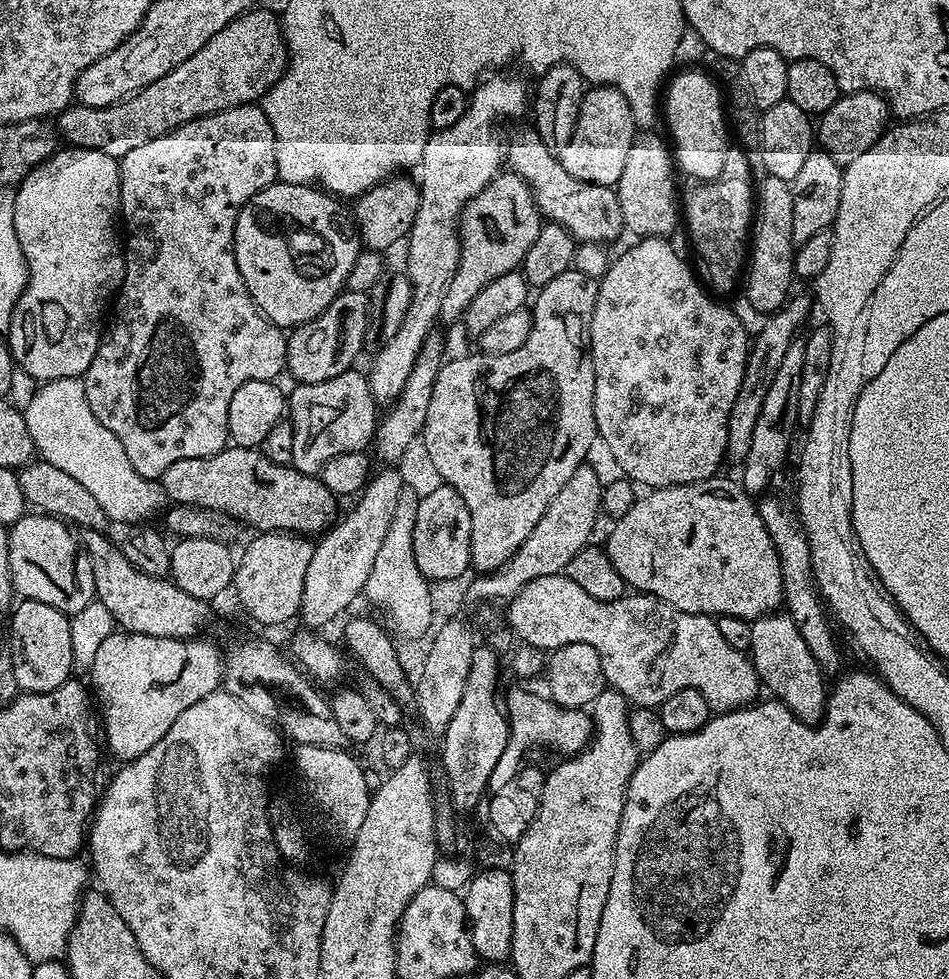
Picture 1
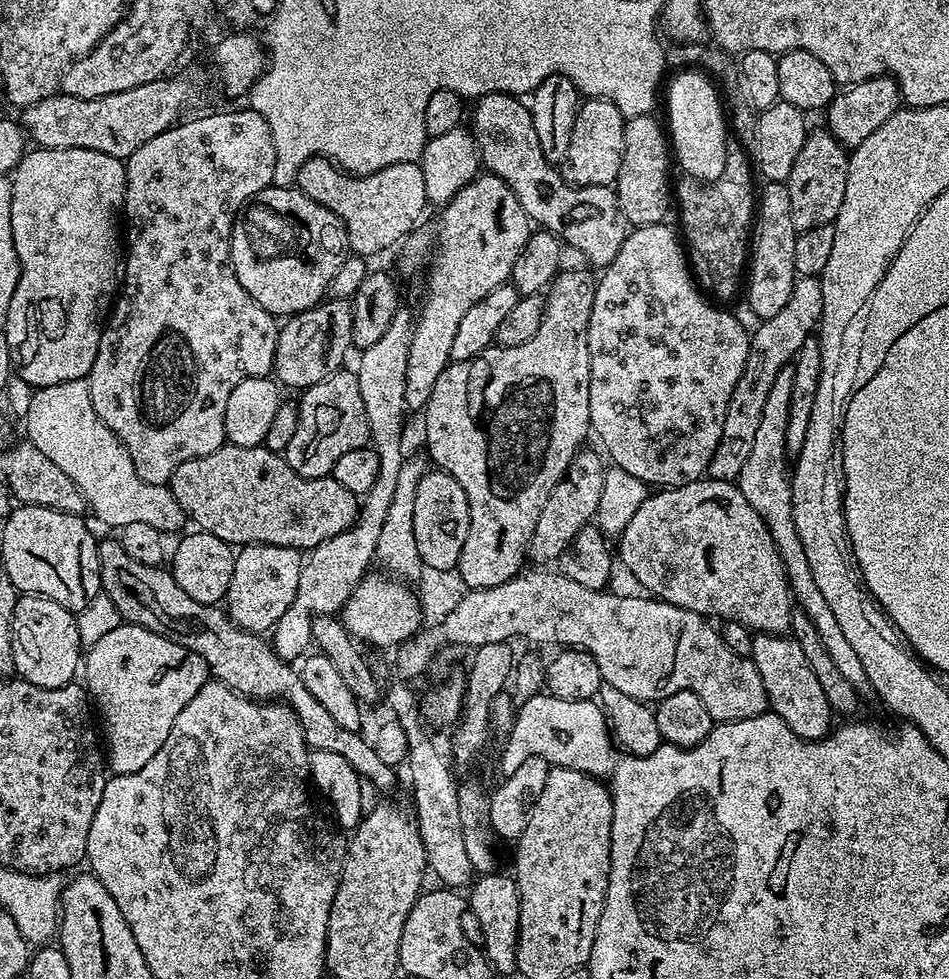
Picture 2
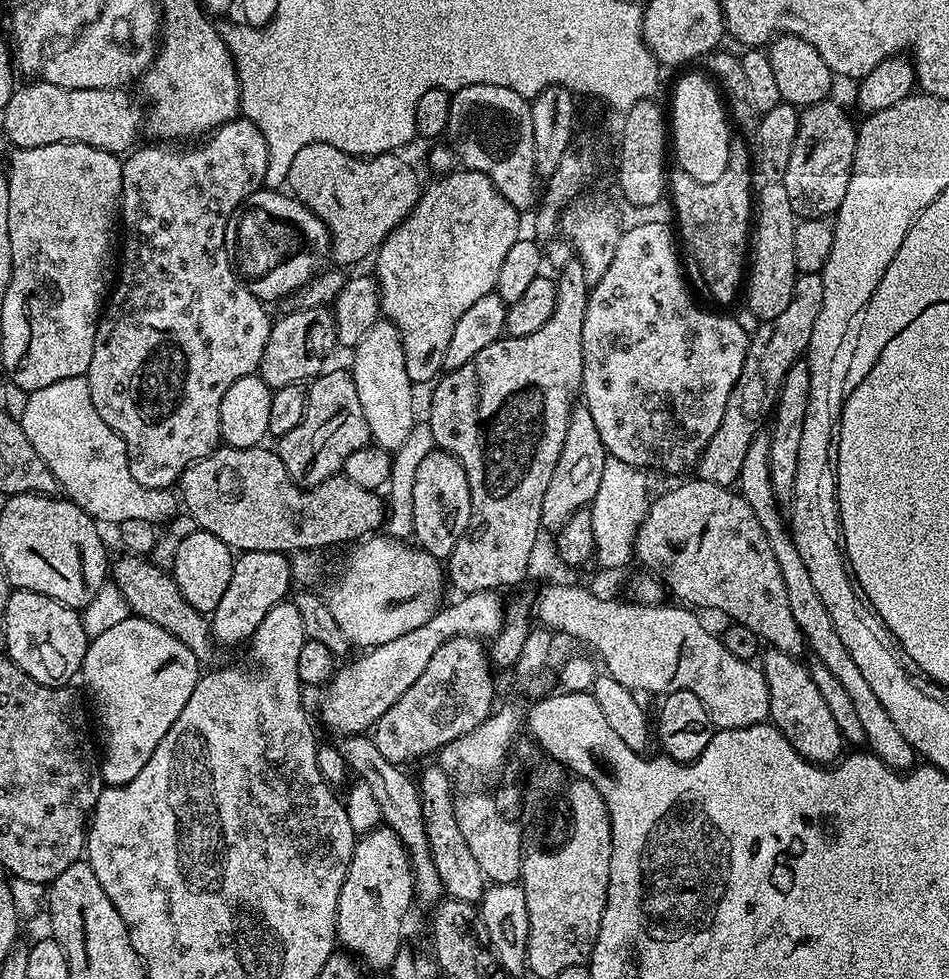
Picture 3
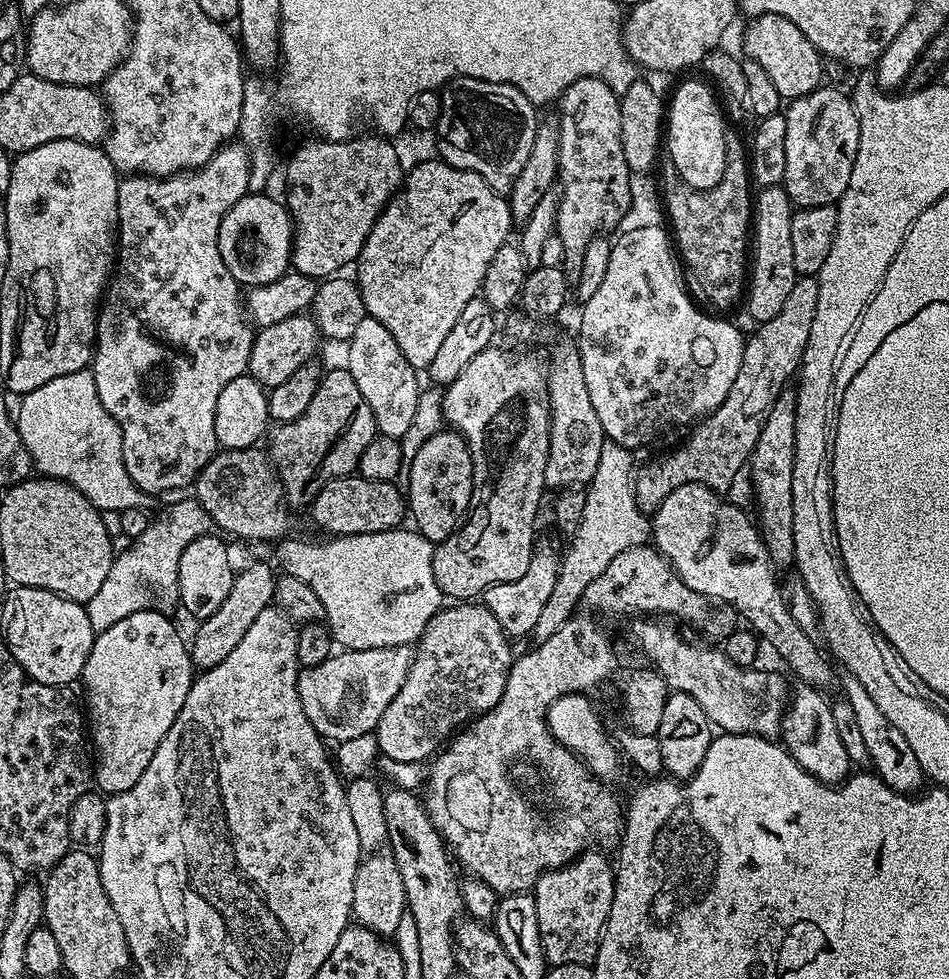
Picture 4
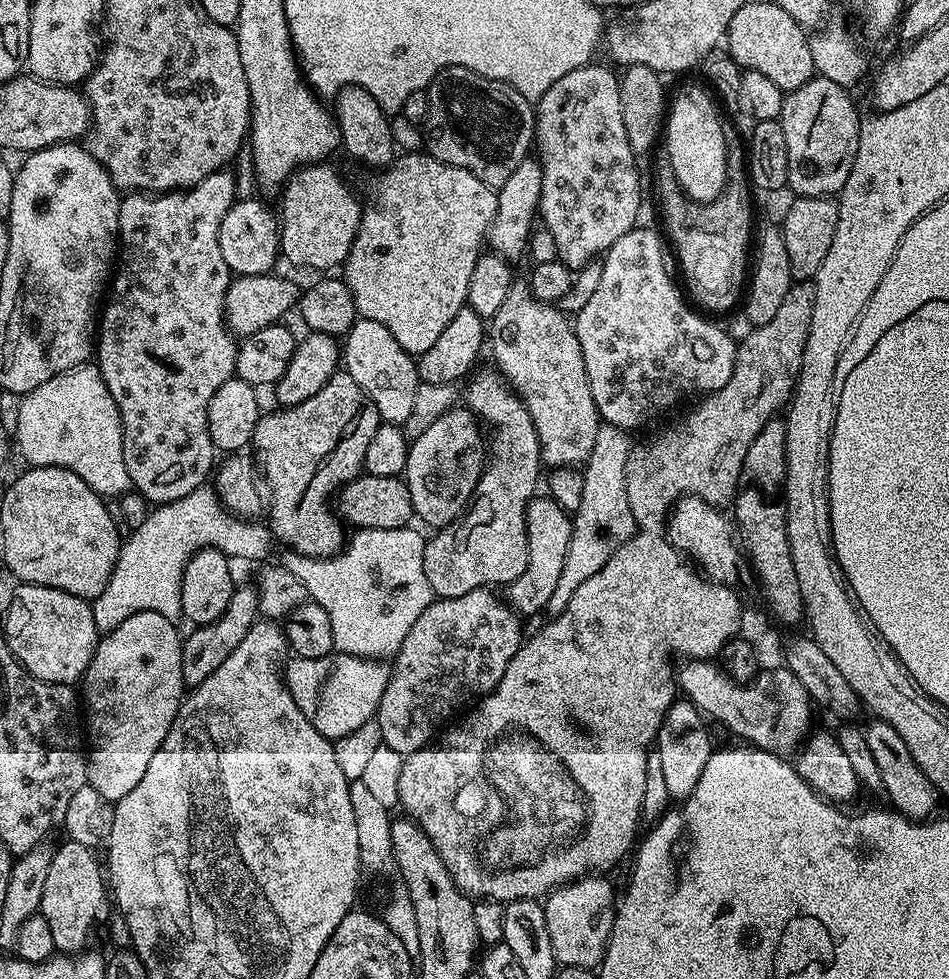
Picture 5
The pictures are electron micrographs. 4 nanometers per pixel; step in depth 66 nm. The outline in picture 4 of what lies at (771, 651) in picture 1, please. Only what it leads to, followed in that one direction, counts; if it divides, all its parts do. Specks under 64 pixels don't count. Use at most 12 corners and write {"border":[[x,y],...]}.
{"border":[[797,683],[778,736],[794,762],[839,786],[854,765],[829,697]]}

